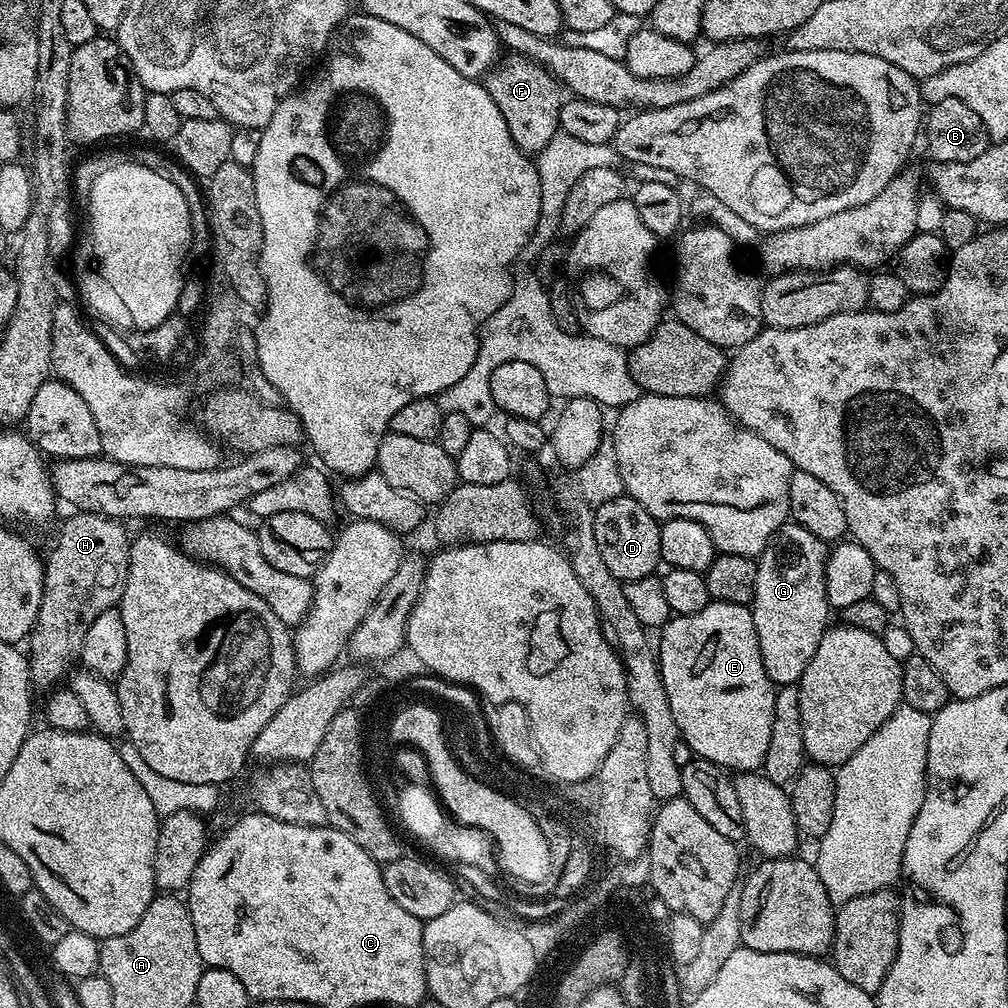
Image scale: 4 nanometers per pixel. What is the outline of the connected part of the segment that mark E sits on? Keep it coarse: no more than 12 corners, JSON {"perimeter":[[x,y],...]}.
{"perimeter":[[751,607],[673,615],[660,677],[683,743],[763,769],[776,688]]}

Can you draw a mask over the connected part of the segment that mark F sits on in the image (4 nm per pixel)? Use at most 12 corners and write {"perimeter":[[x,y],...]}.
{"perimeter":[[508,56],[486,76],[510,138],[540,152],[560,127],[562,86]]}

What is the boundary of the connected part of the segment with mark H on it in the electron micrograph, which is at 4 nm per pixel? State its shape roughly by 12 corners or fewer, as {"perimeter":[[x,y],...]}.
{"perimeter":[[71,513],[30,633],[37,689],[59,685],[124,593],[130,535]]}

